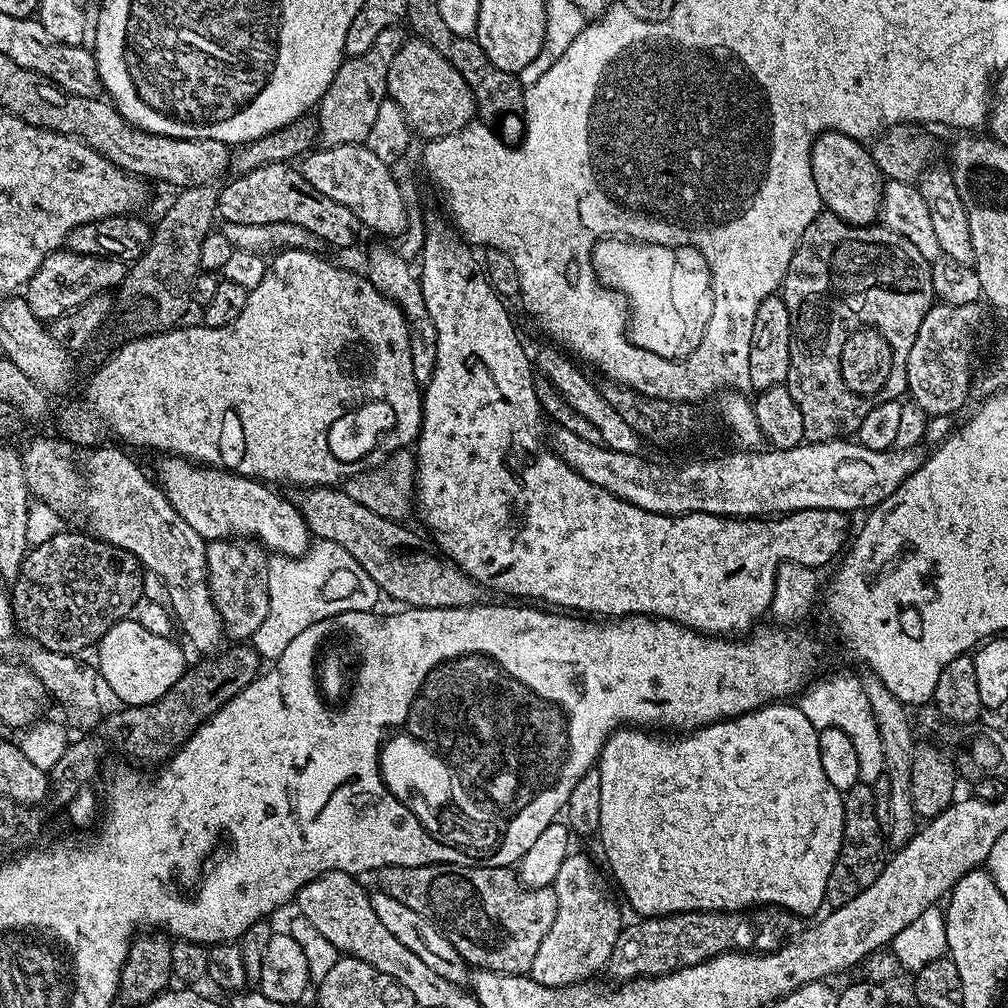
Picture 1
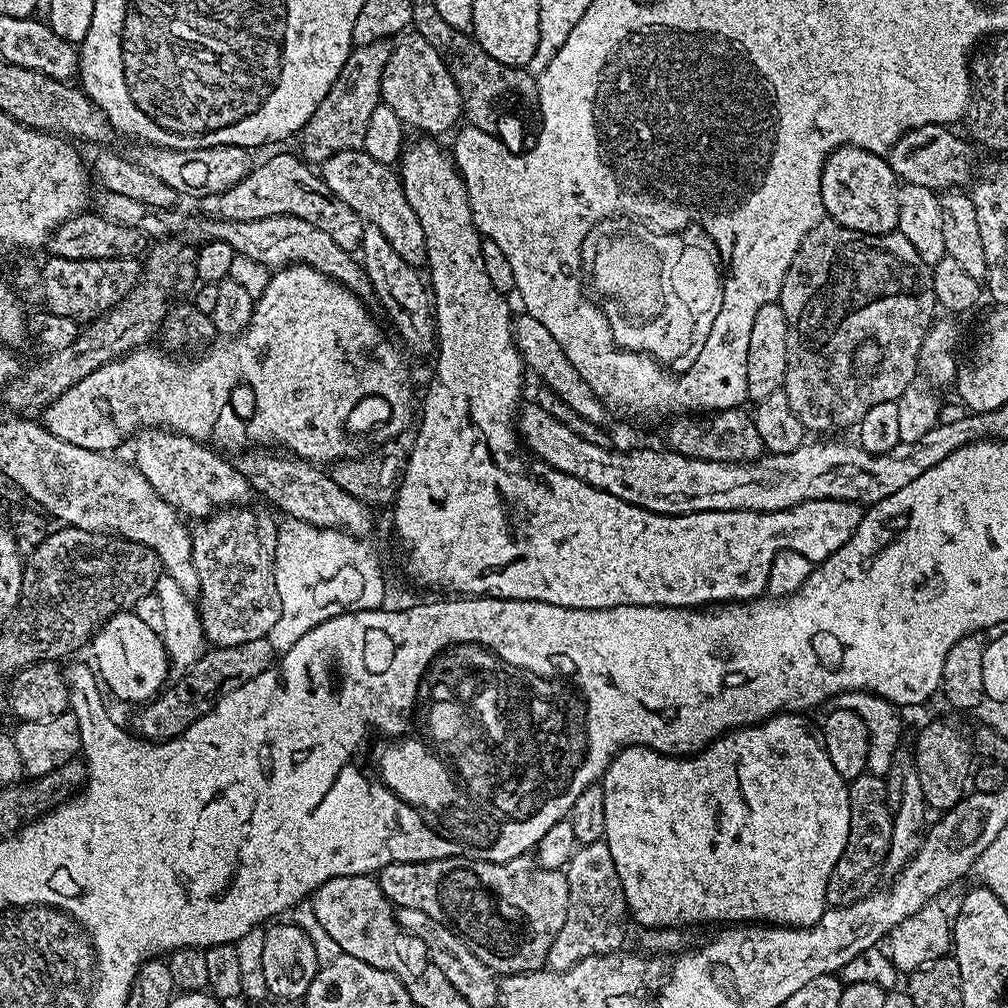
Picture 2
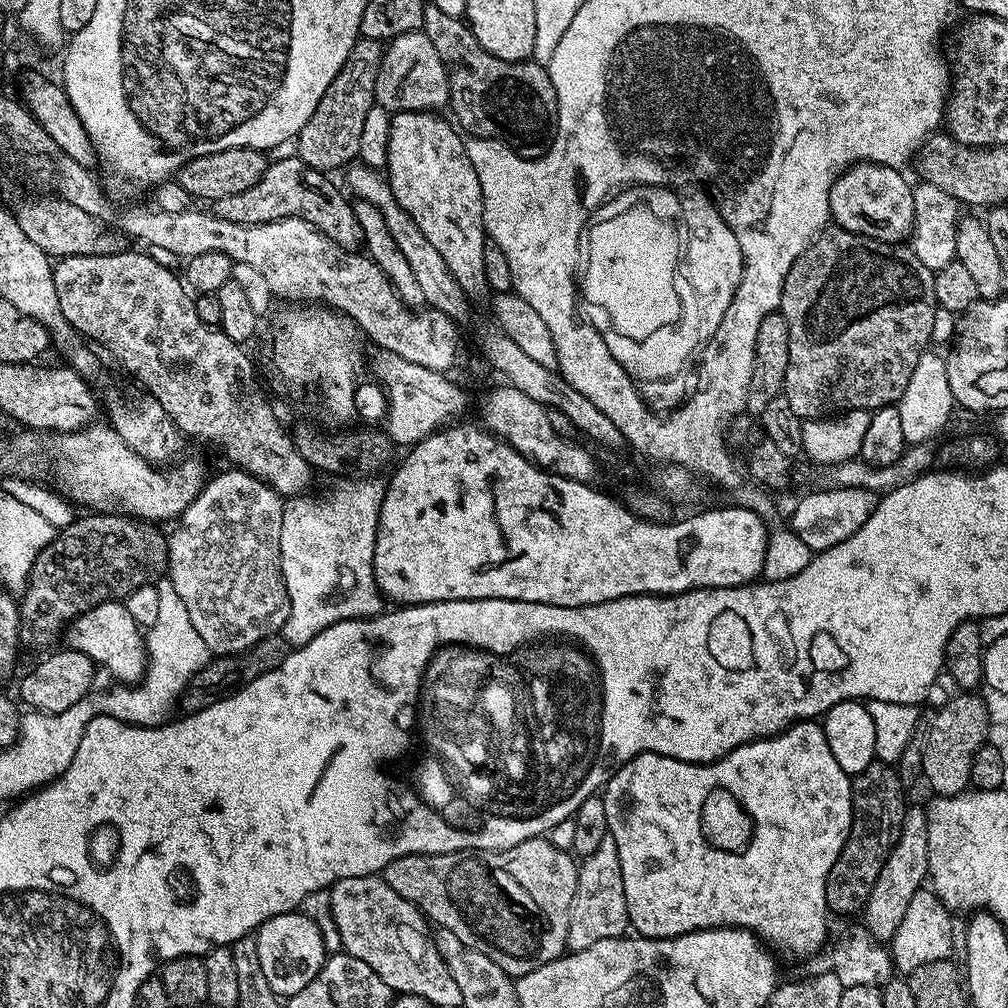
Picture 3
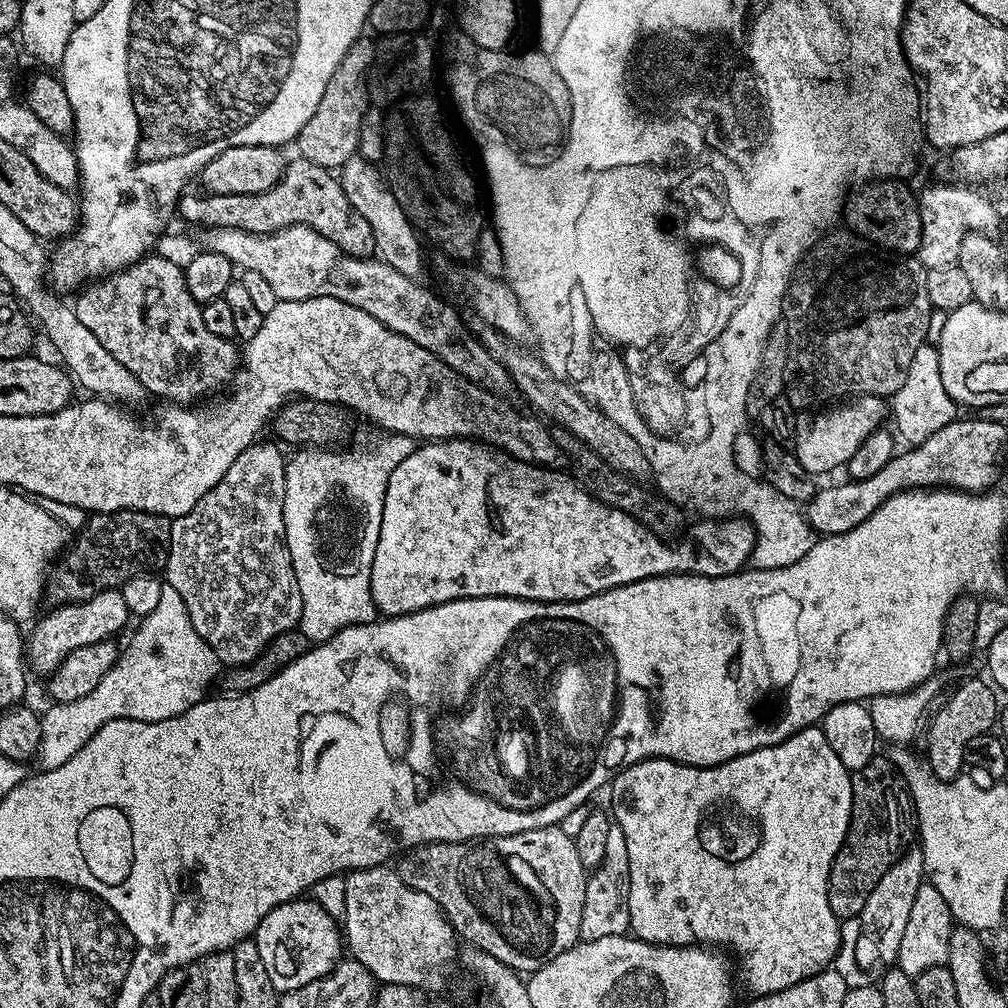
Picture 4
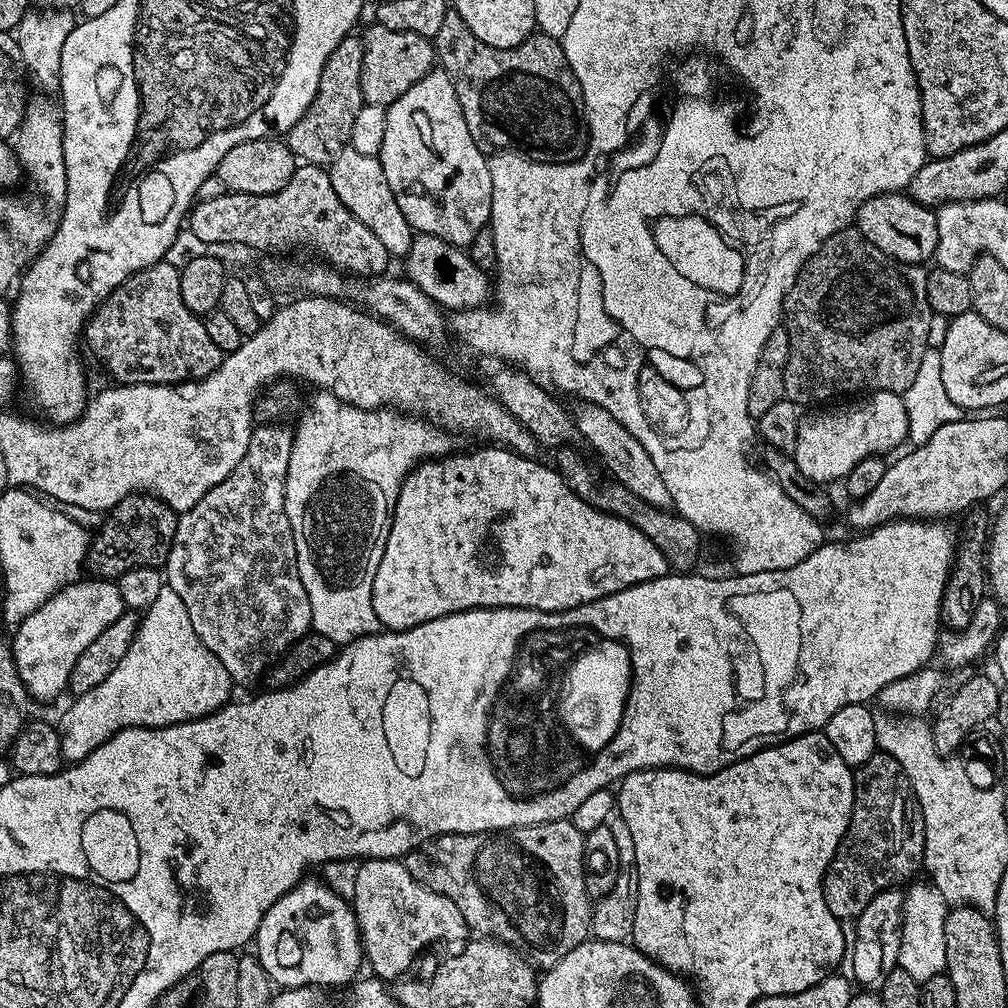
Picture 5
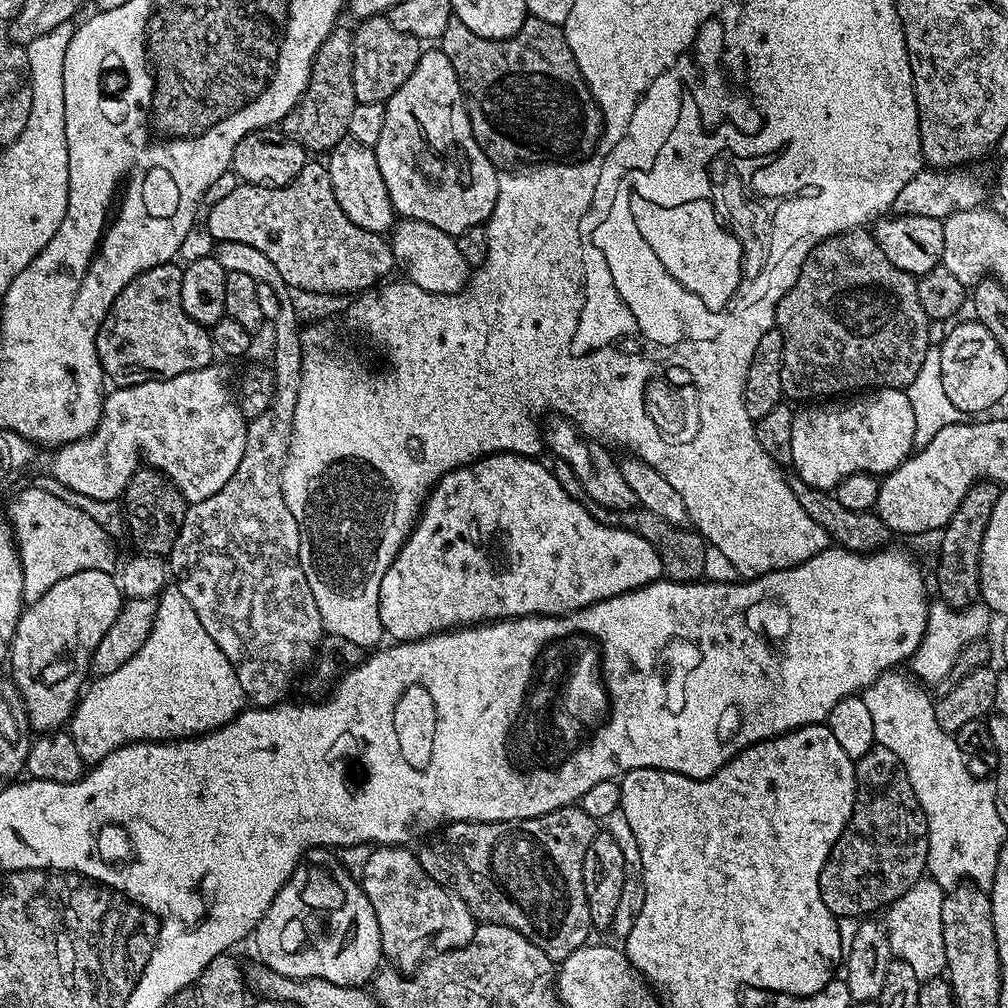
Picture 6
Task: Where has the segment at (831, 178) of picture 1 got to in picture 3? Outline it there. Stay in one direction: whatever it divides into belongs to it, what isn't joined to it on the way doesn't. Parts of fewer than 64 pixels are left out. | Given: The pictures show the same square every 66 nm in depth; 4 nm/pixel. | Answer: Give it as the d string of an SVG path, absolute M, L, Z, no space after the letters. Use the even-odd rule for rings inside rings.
M857 162L841 172L830 190L830 216L835 227L878 242L904 244L914 226L913 185L904 174L899 168L867 162Z

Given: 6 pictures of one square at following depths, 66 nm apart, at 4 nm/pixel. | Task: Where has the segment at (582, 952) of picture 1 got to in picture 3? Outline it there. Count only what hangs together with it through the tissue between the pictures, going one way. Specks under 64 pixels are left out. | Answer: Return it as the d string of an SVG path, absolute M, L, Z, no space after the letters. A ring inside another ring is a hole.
M612 836L602 838L594 854L583 857L576 874L576 893L570 906L570 930L568 948L571 951L586 950L594 942L623 936L629 931L626 910L626 890L622 886L622 862L618 860L618 846Z

